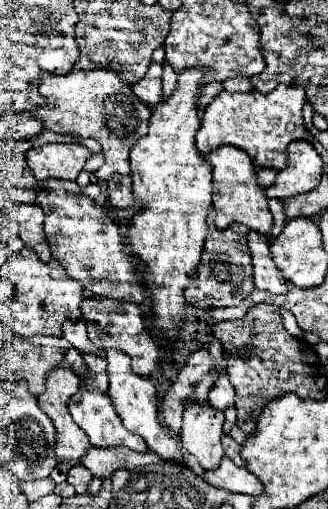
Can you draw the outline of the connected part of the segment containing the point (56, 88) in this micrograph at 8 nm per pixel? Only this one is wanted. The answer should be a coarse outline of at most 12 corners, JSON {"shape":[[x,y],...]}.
{"shape":[[113,71],[45,75],[45,129],[101,143],[99,181],[129,175],[153,113]]}

